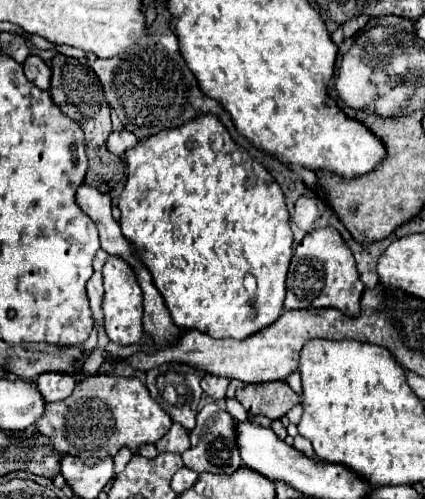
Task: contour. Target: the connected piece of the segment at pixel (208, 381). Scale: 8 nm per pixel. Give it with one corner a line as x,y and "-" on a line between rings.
214,375
202,377
202,389
212,399
224,399
228,385
230,385
230,379
226,379
226,377
214,377

